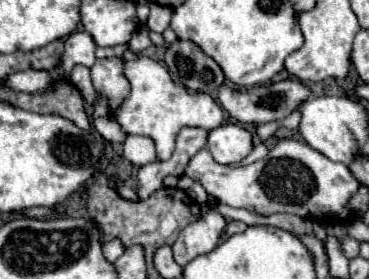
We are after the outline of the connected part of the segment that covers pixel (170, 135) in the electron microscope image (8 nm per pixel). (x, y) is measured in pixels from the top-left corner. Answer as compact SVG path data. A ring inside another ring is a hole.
M137 55L133 61L125 63L125 77L131 85L129 97L117 109L113 109L111 115L127 135L143 135L153 139L157 161L167 161L171 157L177 133L183 125L211 131L223 123L221 107L207 93L193 93L183 85L175 85L167 69L145 55Z

